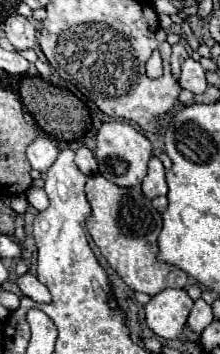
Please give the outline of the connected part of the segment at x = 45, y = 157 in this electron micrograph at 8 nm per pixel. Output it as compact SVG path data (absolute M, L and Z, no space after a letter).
M38 135L36 141L28 147L26 155L28 155L28 161L30 161L32 169L44 173L44 171L56 161L56 157L58 157L58 147L52 143L50 137Z

